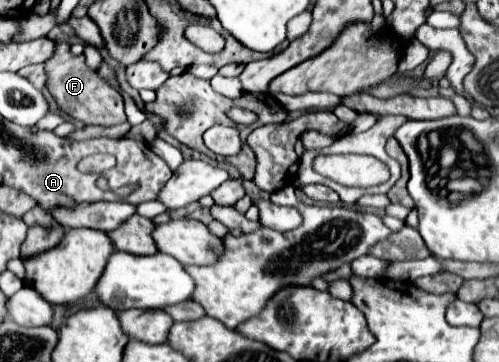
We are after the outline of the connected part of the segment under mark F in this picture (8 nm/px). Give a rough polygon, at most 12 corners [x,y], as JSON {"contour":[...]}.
{"contour":[[58,42],[52,98],[82,124],[126,122],[122,96]]}

